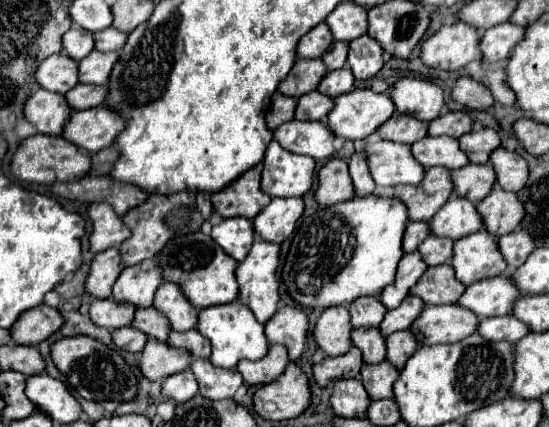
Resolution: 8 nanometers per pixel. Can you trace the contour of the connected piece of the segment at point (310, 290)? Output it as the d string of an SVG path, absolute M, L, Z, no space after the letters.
M353 197L351 201L323 207L317 215L305 217L293 237L285 267L281 271L289 295L303 307L349 305L363 295L379 295L383 287L393 283L399 259L403 257L403 233L407 225L407 207L395 197Z

